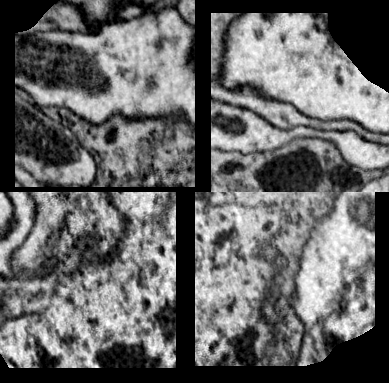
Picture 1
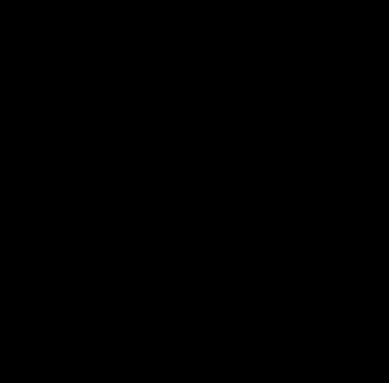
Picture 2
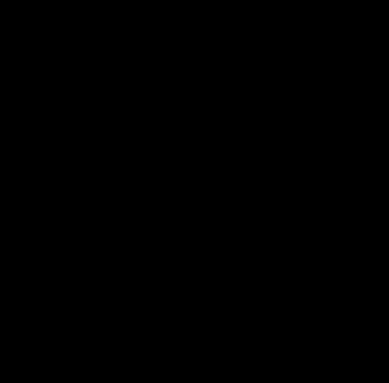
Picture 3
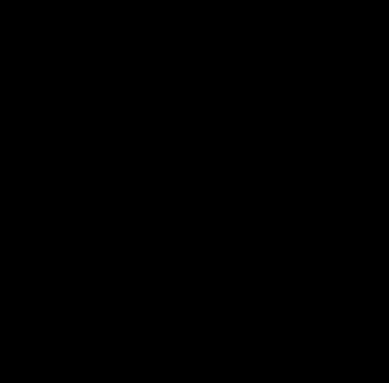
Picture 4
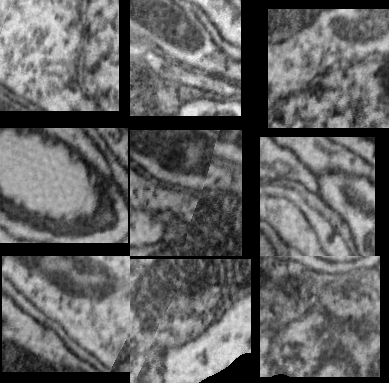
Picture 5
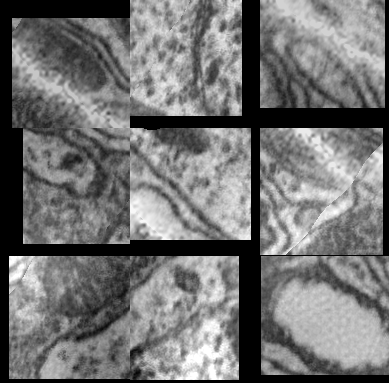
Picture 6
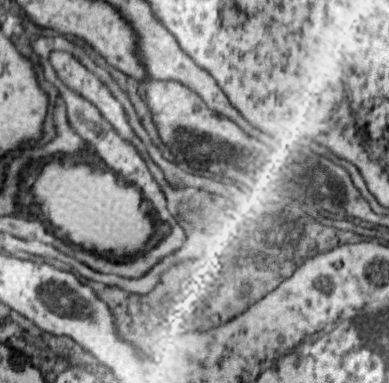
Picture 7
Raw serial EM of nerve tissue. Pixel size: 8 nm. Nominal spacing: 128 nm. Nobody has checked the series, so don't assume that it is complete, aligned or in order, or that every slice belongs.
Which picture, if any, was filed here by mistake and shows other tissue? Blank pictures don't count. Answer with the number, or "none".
none

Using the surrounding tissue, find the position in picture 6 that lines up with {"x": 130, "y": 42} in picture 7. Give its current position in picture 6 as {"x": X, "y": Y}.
{"x": 370, "y": 25}

